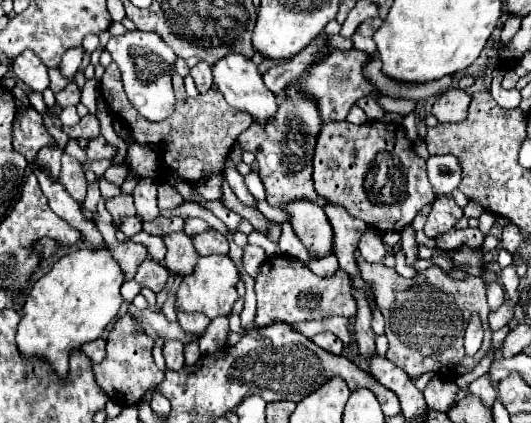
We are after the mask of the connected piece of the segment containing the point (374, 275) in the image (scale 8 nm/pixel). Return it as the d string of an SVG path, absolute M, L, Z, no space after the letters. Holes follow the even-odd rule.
M357 259L363 279L375 287L375 301L385 317L385 337L389 339L387 359L403 369L411 379L423 373L437 373L443 377L457 377L471 371L491 346L492 331L489 329L489 305L487 283L479 277L467 277L461 281L451 279L443 269L431 267L417 271L413 279L401 277L395 269L385 265L371 265ZM471 313L479 313L483 321L483 347L477 357L467 357L463 351L463 333Z

